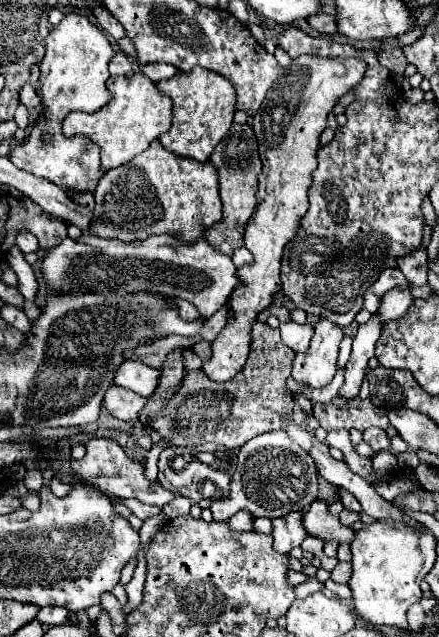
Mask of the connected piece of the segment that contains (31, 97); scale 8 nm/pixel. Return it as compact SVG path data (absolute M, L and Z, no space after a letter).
M23 87L21 89L21 103L27 107L27 109L37 109L37 107L41 107L41 99L39 99L39 95L35 93L35 89L33 87Z

